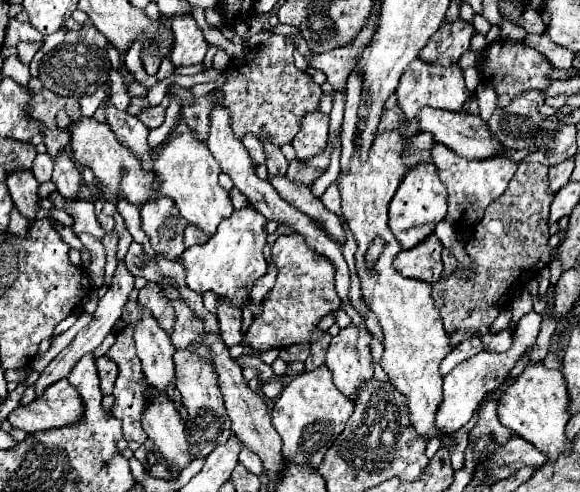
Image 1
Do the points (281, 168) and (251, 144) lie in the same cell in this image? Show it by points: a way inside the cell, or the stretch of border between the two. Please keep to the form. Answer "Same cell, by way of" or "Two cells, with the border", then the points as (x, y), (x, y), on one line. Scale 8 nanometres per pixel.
Two cells, with the border (259, 139), (259, 142), (261, 142), (261, 144), (263, 145), (266, 154), (265, 163)

